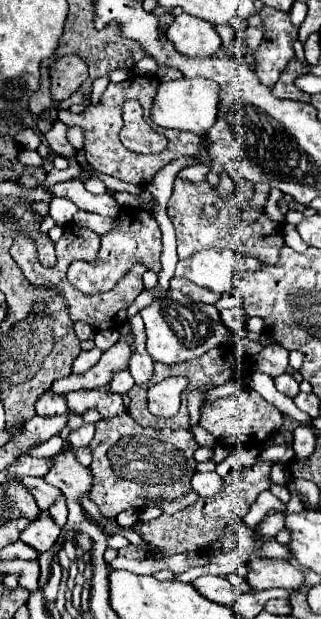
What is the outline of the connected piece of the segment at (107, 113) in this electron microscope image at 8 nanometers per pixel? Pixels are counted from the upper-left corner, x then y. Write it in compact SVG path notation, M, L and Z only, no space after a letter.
M131 75L127 81L123 83L109 83L107 91L101 97L101 103L95 107L85 109L79 115L73 115L69 111L59 111L59 119L63 123L67 123L69 127L79 125L85 131L85 151L87 151L87 161L101 173L107 173L111 177L117 177L121 181L133 183L133 185L147 185L153 175L167 165L169 161L181 157L181 155L197 155L199 151L199 135L191 133L191 131L177 131L177 129L163 129L163 135L169 139L169 145L165 147L165 151L157 153L157 155L141 155L141 153L133 153L127 147L123 147L119 133L123 129L123 103L127 99L139 99L139 103L145 107L145 103L153 103L157 89L159 89L161 81L155 75L149 77L139 77L139 75Z

